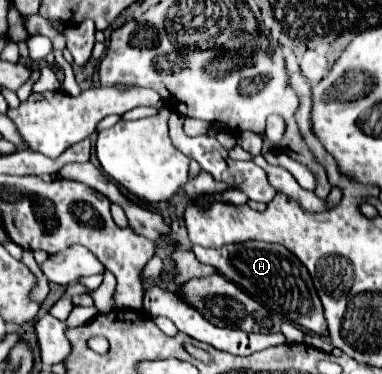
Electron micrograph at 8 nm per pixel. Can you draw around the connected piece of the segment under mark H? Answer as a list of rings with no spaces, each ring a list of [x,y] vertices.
[[[248,240],[240,244],[226,244],[222,248],[202,248],[202,246],[192,248],[194,248],[192,252],[202,264],[214,266],[224,278],[236,282],[242,290],[246,290],[246,294],[250,294],[256,302],[266,306],[266,310],[276,312],[284,320],[290,320],[292,324],[298,324],[320,336],[328,334],[322,304],[314,290],[312,278],[306,266],[286,246]]]

